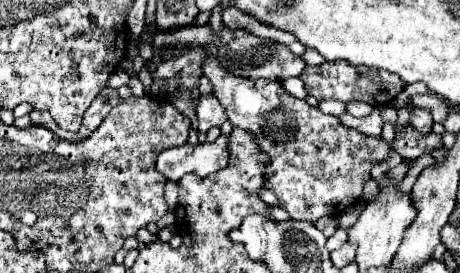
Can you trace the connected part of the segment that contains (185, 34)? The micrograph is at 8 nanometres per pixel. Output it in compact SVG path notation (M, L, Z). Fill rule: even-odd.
M208 24L198 26L184 26L184 28L172 28L172 32L154 32L152 36L152 48L154 48L154 58L150 62L146 62L146 68L150 70L154 80L166 80L164 86L164 100L170 100L174 94L178 94L180 88L186 88L188 92L192 92L192 100L194 106L198 104L198 86L200 86L200 76L202 76L202 64L206 60L206 54L216 54L216 58L220 58L222 66L236 74L236 76L244 76L250 80L286 80L290 76L300 76L302 70L306 68L304 60L296 54L292 54L288 50L288 46L284 44L276 44L272 40L266 38L258 38L254 34L250 34L244 28L236 28L230 30L228 26L224 26L218 34L212 32L212 28L208 28Z

